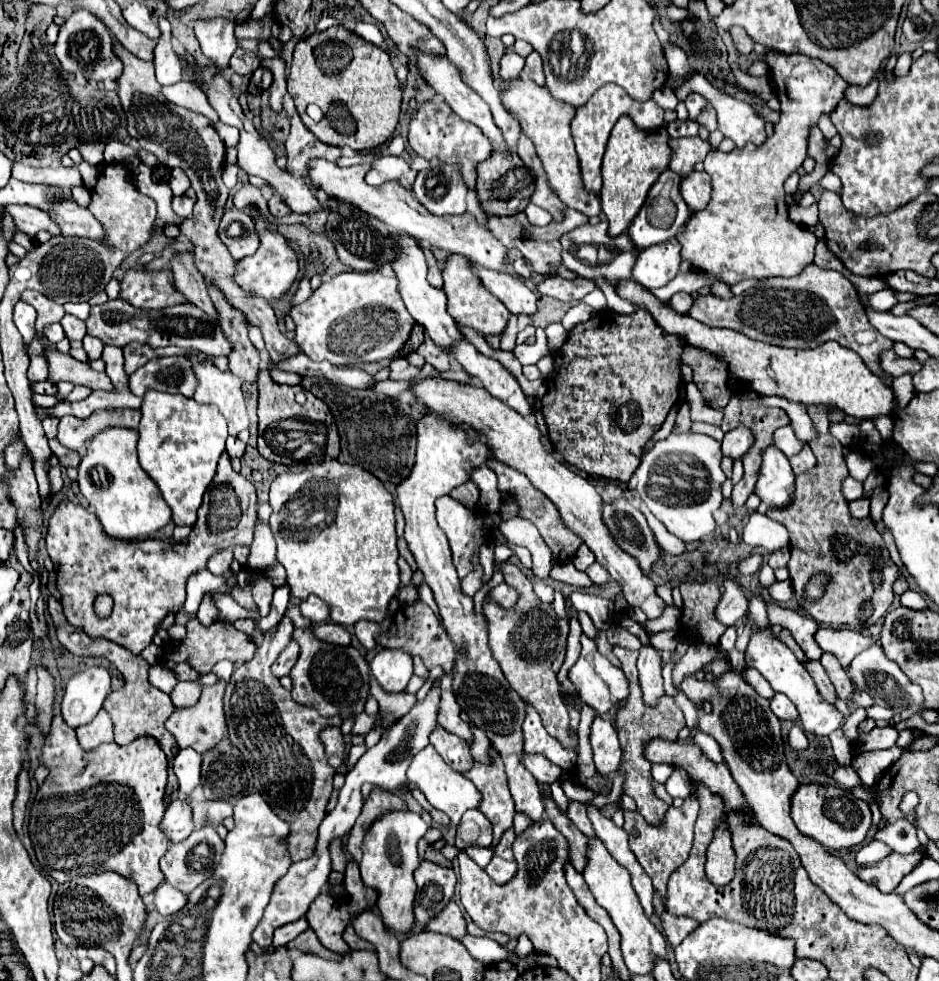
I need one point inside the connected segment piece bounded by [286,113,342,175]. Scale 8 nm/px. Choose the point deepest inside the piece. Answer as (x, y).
(302, 146)

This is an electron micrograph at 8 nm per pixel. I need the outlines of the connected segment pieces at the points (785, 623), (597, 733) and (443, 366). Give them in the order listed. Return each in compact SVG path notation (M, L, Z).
M768 603L768 619L770 619L770 625L782 625L784 629L788 629L794 635L796 643L804 649L804 653L810 659L814 659L814 661L820 659L822 651L814 639L814 635L818 631L818 623L814 619L804 617L792 609L784 609L776 603Z
M596 717L592 723L592 733L590 733L590 743L594 751L594 763L596 769L602 775L612 775L620 769L620 759L622 759L622 749L618 743L618 735L610 723L610 719Z
M430 337L424 339L424 343L418 347L418 353L420 353L420 355L426 359L426 363L430 363L436 371L448 371L448 369L450 369L450 359L448 359L448 355L442 355L442 353L434 347L434 343L432 343Z

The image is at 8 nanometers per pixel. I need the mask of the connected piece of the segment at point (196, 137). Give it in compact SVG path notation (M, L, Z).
M112 35L112 41L114 41L114 55L124 65L124 71L122 71L120 79L116 79L116 83L118 83L118 97L120 97L122 109L128 117L128 133L132 135L132 139L136 139L140 143L140 147L154 153L160 163L164 163L168 167L182 167L186 171L186 175L190 177L192 187L200 193L196 207L194 207L194 215L188 217L180 225L182 235L186 235L194 245L194 251L192 251L194 265L198 267L198 271L202 273L206 283L216 285L224 293L228 303L232 307L236 307L246 317L246 321L250 325L254 325L262 331L262 337L266 341L266 349L268 349L268 355L272 361L288 359L288 355L302 351L298 347L298 343L290 341L284 333L280 333L278 319L276 319L272 307L260 297L246 295L232 279L236 261L232 259L232 255L228 253L224 243L218 239L218 223L222 219L224 203L228 199L228 187L222 183L222 167L224 167L226 149L224 149L222 139L214 131L210 119L200 115L200 113L194 113L190 109L170 105L160 91L162 89L160 83L156 81L154 63L136 59L136 55L126 51L114 35Z

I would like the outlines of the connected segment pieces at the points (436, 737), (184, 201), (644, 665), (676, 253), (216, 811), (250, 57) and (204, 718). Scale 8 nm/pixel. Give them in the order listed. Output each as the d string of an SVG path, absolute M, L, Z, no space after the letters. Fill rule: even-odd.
M440 725L434 729L434 733L430 735L430 743L434 745L434 749L442 755L442 759L458 773L466 773L472 769L474 765L474 757L470 755L470 747L468 743L464 743L464 739L444 731Z
M180 195L172 199L172 209L180 217L188 217L192 213L192 207L194 207L194 199L188 195Z
M644 645L640 649L638 657L638 673L640 673L640 687L642 687L642 699L644 705L656 707L660 697L664 695L662 685L662 659L660 653L652 645Z
M668 239L664 243L658 243L656 247L648 247L648 251L642 251L638 263L632 269L632 275L634 281L646 289L664 287L676 277L676 273L680 271L680 263L680 243Z
M188 797L188 803L190 803L192 811L194 811L196 827L204 827L206 823L220 825L224 817L232 815L232 805L224 803L224 801L204 801L204 803L198 803L192 797Z
M238 49L232 59L230 59L230 67L232 71L236 71L238 75L250 75L254 73L258 67L260 67L260 59L252 53L252 51L244 51L244 49Z
M216 681L210 687L204 687L200 701L194 707L188 709L176 709L172 713L172 717L166 721L166 729L176 737L178 745L184 747L192 747L198 753L208 753L208 749L216 747L226 735L228 735L228 727L226 727L226 715L224 715L224 705L222 705L222 697L226 691L226 681Z

